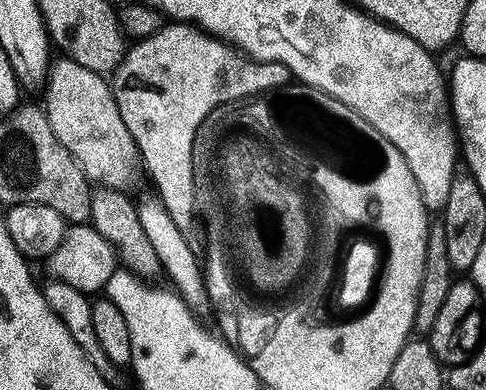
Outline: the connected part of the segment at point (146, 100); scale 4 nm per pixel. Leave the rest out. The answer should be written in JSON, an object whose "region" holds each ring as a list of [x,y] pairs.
{"region":[[[171,21],[164,24],[152,36],[139,38],[123,54],[121,62],[112,71],[112,89],[116,108],[128,128],[132,132],[132,140],[138,145],[141,165],[144,174],[154,181],[156,197],[168,208],[168,216],[180,228],[184,240],[188,240],[188,248],[201,251],[204,246],[204,234],[196,224],[195,202],[197,200],[193,174],[193,141],[197,129],[213,109],[222,103],[237,102],[255,96],[274,92],[291,81],[290,71],[279,62],[257,62],[248,58],[241,50],[207,34],[205,30],[188,22]]]}

